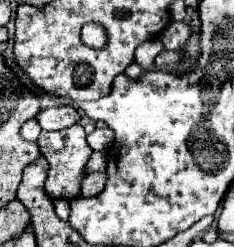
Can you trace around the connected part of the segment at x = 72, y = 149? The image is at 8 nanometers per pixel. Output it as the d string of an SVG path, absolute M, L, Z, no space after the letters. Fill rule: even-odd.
M73 125L69 129L61 129L61 131L43 131L37 139L37 145L41 149L41 153L45 155L47 163L49 163L49 173L47 173L47 181L45 181L45 191L51 199L63 197L67 201L79 197L79 189L77 183L81 183L83 179L83 169L93 153L93 149L89 147L87 139L85 139L85 131L81 125Z

